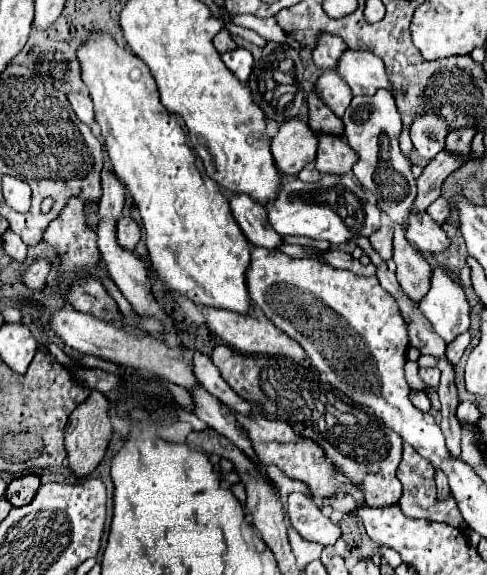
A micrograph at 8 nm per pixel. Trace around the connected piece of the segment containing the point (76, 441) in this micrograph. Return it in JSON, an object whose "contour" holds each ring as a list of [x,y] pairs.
{"contour":[[[92,390],[90,398],[86,402],[82,402],[70,414],[66,434],[64,434],[64,448],[68,452],[68,466],[70,466],[70,470],[72,470],[72,474],[76,478],[90,476],[104,458],[106,446],[108,446],[110,436],[112,436],[112,424],[110,424],[110,418],[108,418],[106,410],[108,410],[106,396],[102,392],[98,392],[98,390]]]}

